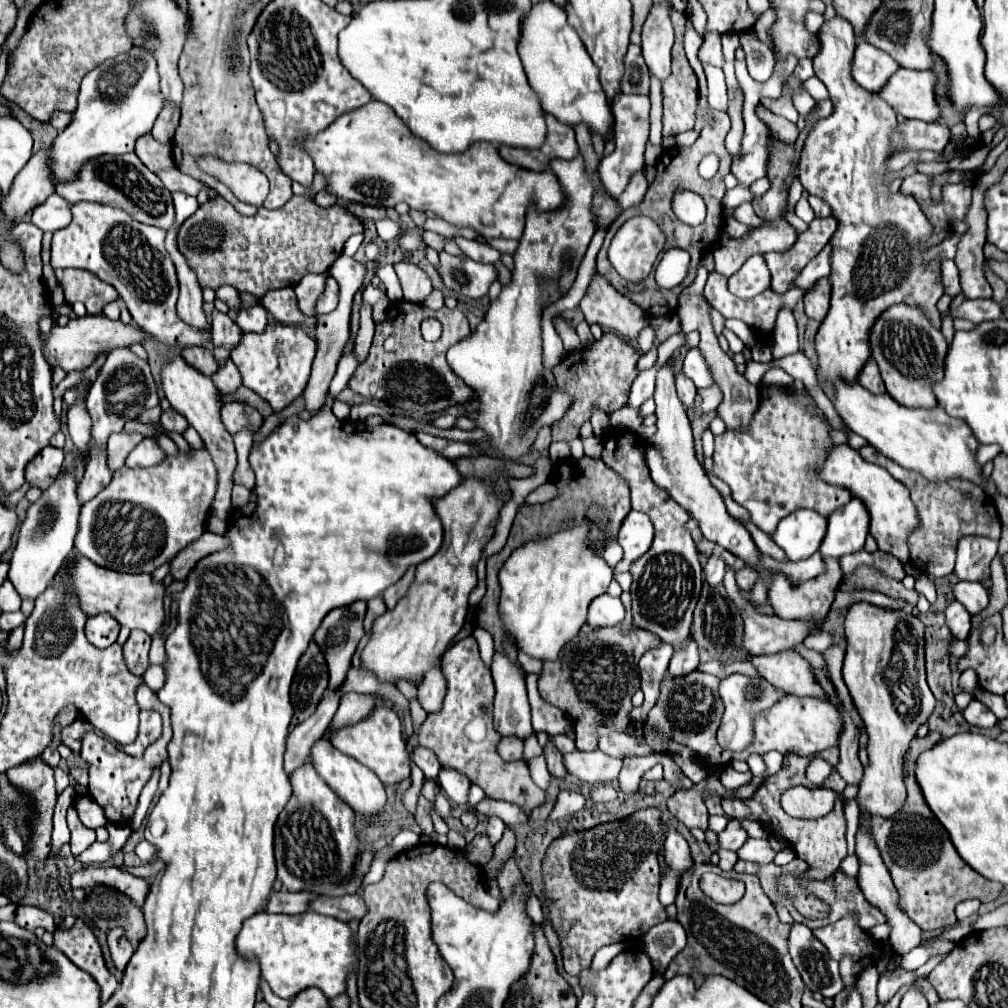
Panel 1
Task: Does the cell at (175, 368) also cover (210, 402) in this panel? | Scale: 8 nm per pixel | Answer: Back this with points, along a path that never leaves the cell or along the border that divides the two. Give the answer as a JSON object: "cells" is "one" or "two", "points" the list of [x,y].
{"cells":"one","points":[[191,387]]}

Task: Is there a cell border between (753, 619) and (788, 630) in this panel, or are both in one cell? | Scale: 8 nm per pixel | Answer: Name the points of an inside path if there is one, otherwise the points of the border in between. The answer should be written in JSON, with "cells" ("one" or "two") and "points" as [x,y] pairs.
{"cells":"one","points":[[771,624]]}

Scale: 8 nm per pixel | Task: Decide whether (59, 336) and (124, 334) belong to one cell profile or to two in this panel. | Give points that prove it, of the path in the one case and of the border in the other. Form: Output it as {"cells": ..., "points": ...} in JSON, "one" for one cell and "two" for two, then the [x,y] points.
{"cells":"one","points":[[91,335]]}

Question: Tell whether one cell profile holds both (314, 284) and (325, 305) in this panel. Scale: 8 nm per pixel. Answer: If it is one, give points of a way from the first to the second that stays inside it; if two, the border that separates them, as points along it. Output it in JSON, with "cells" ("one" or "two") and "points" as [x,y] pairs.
{"cells":"two","points":[[315,316],[315,308],[318,297],[320,297],[320,295],[324,292],[324,289],[326,288],[326,281],[328,280],[329,276]]}

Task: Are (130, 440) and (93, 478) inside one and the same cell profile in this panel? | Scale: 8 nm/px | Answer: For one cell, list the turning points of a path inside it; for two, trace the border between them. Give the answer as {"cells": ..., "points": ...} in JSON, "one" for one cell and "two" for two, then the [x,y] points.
{"cells":"two","points":[[106,445],[108,450],[107,466],[110,467],[110,469],[113,472]]}

